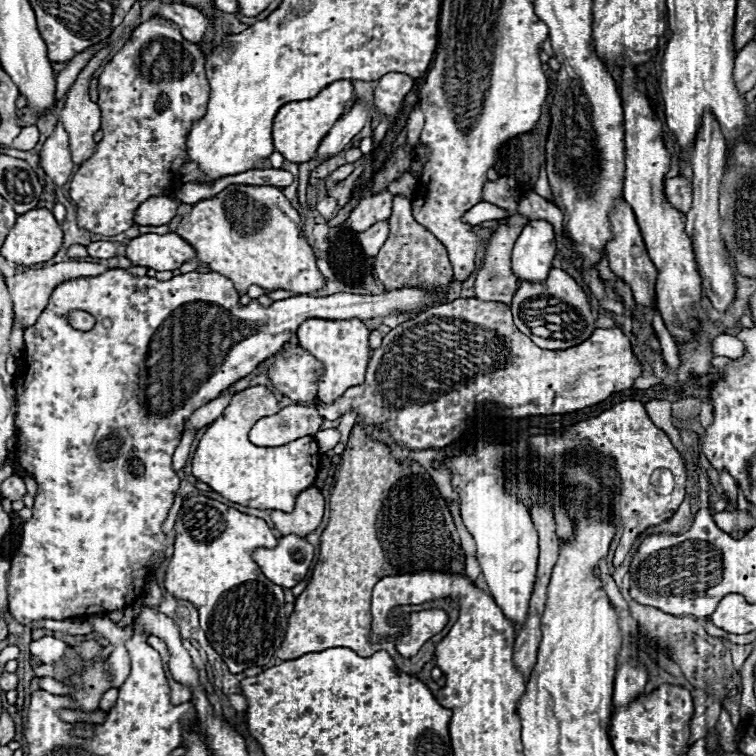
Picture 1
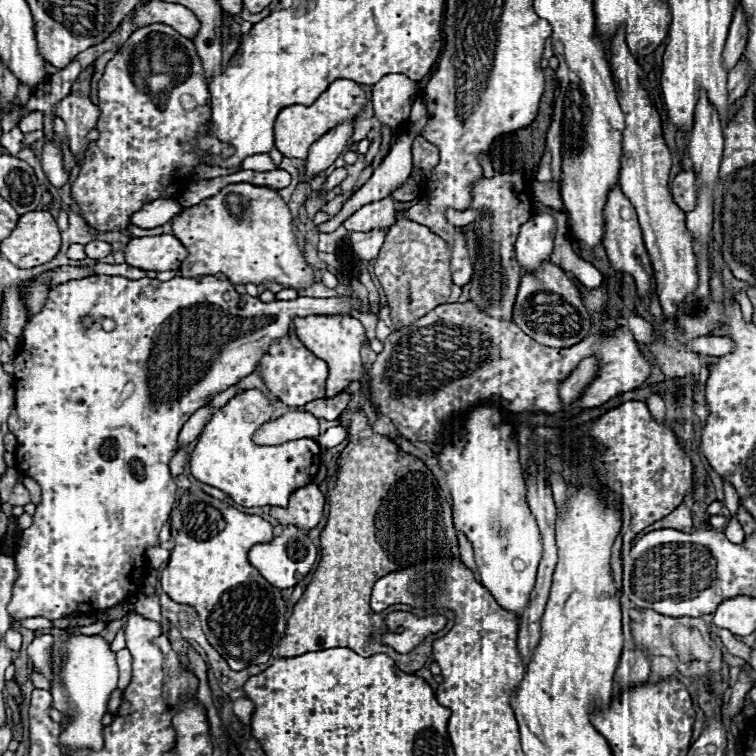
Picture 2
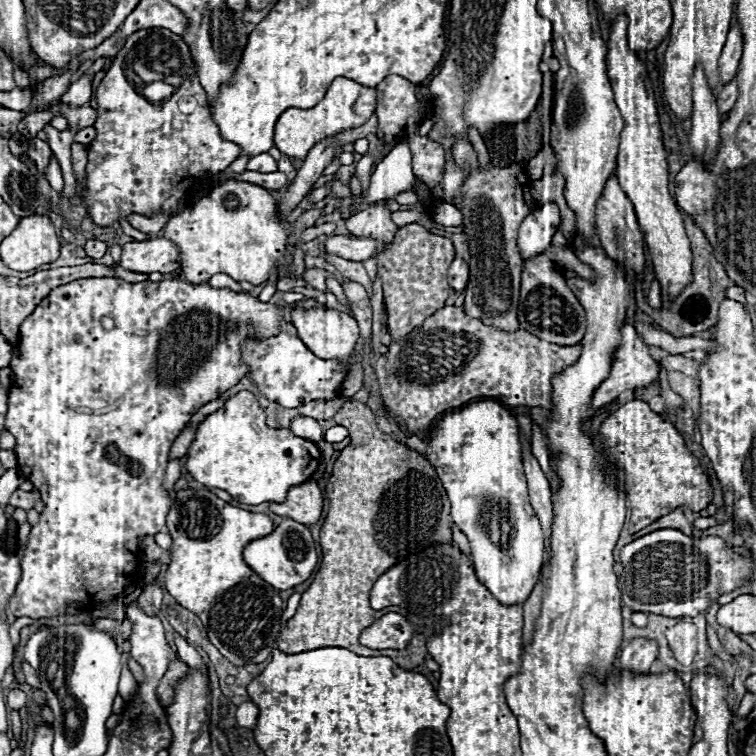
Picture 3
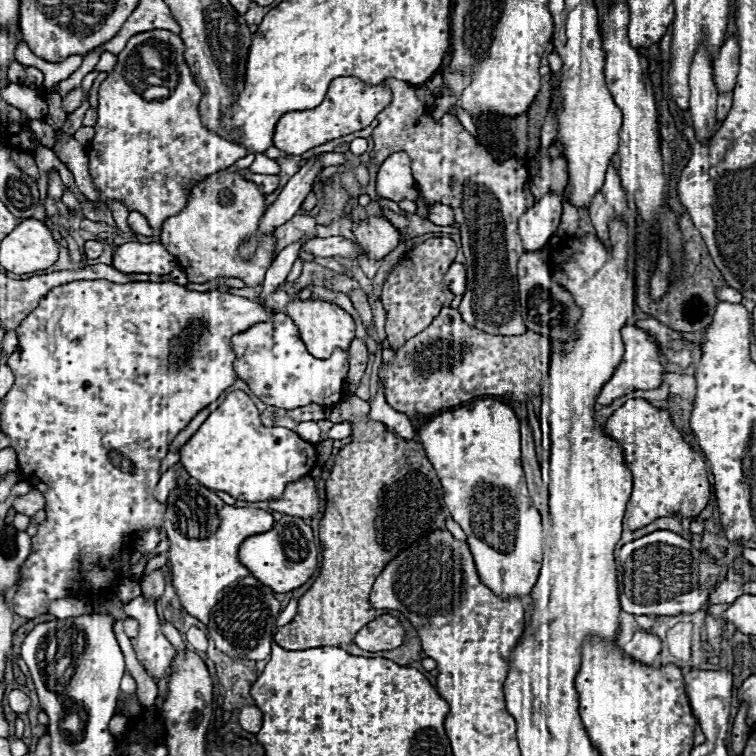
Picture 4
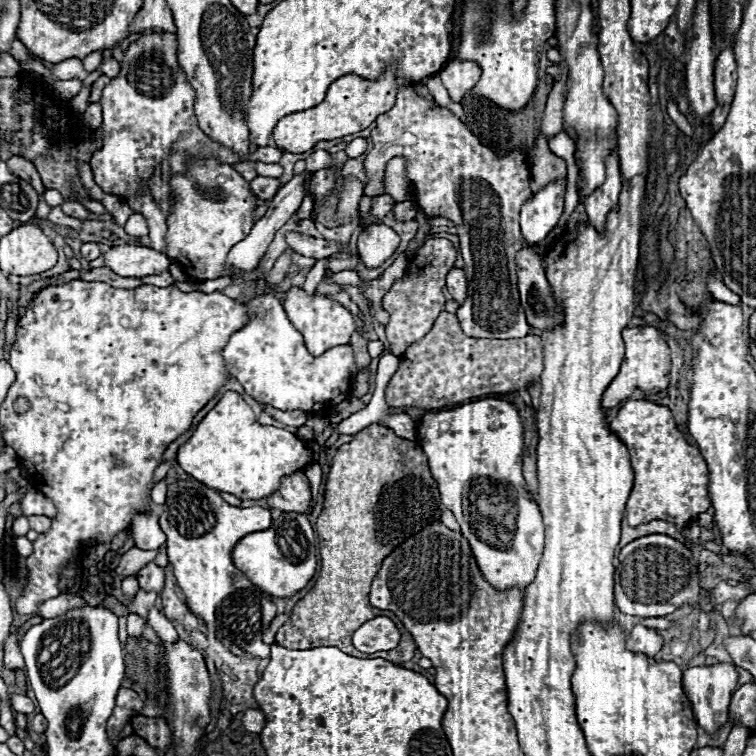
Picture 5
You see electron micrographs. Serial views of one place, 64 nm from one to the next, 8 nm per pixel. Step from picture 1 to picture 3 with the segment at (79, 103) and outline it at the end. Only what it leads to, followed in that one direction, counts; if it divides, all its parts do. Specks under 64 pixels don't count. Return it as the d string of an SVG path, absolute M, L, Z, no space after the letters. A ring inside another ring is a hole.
M60 104L60 106L54 106L52 112L54 112L54 114L58 114L58 112L64 114L64 116L68 118L68 124L76 126L78 130L88 128L88 126L94 126L94 122L96 122L96 110L90 108L88 104L78 106L78 108L70 108L70 106L66 106L66 104Z

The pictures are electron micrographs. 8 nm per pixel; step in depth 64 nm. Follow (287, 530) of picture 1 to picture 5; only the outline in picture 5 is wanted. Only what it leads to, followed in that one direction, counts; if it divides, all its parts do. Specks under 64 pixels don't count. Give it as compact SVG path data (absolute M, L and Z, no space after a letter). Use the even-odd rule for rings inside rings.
M296 472L290 476L284 476L280 482L280 488L268 496L268 506L282 510L282 512L298 512L304 514L310 504L310 484L304 472Z

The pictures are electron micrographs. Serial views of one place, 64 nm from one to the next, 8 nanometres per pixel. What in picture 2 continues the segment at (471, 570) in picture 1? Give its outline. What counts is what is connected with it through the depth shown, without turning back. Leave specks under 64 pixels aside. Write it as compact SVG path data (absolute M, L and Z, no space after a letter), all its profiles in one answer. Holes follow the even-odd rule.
M458 534L458 544L460 544L460 558L462 558L462 562L465 566L468 566L470 570L476 572L476 564L474 564L474 556L472 556L472 546L470 546L470 542L466 540L466 536Z

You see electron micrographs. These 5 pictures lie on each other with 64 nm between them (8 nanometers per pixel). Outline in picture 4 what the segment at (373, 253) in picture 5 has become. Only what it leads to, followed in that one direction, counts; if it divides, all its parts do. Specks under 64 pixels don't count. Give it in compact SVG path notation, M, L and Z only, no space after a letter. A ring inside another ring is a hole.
M370 216L354 224L354 234L358 244L364 248L364 256L370 262L388 256L400 242L398 230L382 216Z

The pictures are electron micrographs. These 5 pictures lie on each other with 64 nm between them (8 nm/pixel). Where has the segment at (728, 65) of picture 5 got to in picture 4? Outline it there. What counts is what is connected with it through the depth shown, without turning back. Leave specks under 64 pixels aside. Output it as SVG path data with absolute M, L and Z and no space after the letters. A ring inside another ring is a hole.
M736 36L728 38L720 52L718 58L714 60L714 82L720 94L728 94L736 86L736 76L738 76L738 42Z

